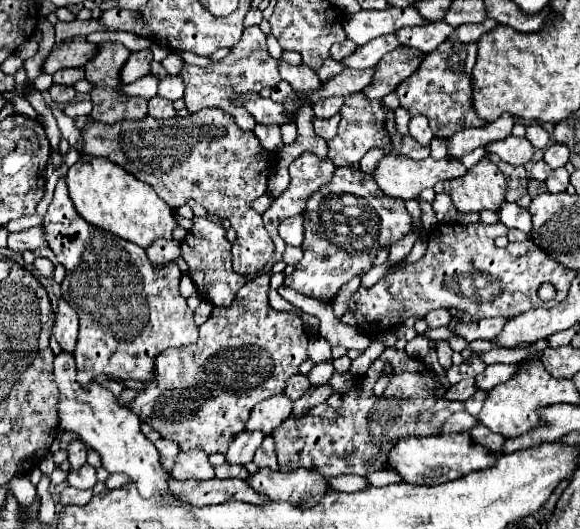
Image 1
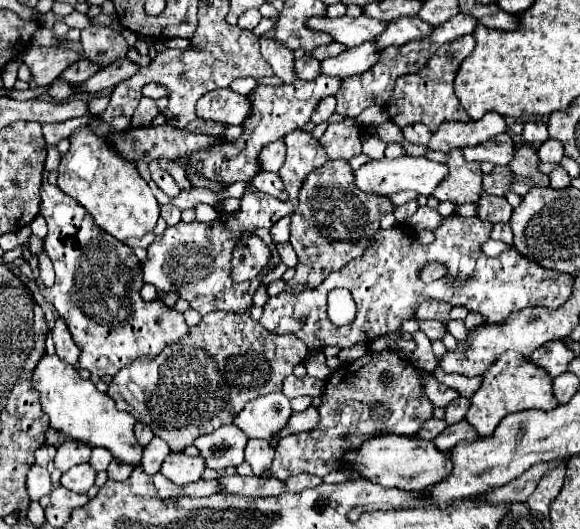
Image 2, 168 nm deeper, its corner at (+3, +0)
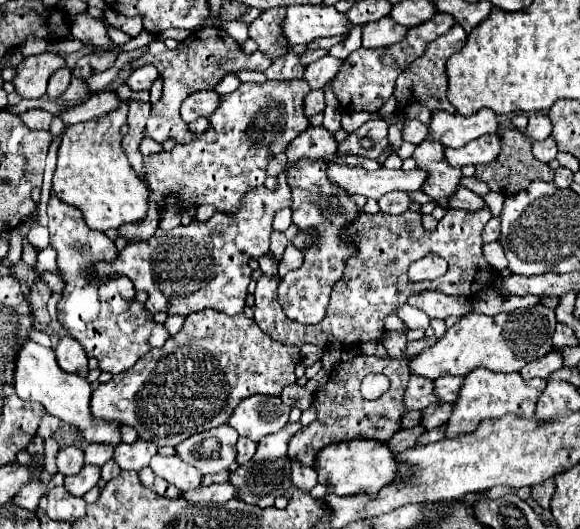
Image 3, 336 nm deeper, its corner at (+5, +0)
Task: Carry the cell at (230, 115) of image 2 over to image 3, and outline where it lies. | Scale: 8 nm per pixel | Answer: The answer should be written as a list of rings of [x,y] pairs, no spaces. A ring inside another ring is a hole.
[[[216,91],[192,93],[192,97],[188,97],[182,103],[180,115],[186,123],[194,123],[198,117],[210,117],[210,113],[214,113],[218,105],[220,105],[220,95]]]

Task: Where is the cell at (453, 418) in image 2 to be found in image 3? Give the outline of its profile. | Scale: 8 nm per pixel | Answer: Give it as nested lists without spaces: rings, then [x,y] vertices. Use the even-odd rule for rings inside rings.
[[[434,403],[430,405],[428,409],[422,411],[422,417],[420,417],[420,425],[424,429],[434,429],[434,427],[440,427],[448,421],[452,413],[452,403]]]

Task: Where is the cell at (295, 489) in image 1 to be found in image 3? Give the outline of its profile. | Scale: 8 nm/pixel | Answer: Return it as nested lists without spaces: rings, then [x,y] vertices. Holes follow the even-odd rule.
[[[218,483],[210,487],[196,487],[192,491],[184,491],[180,499],[186,499],[190,503],[226,503],[236,497],[236,489],[232,489],[232,483]]]

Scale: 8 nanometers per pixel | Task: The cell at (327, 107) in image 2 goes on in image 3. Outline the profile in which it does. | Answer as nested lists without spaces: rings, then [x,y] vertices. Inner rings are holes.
[[[310,91],[306,97],[304,97],[304,111],[308,117],[316,115],[316,113],[322,113],[326,107],[324,103],[324,91]]]

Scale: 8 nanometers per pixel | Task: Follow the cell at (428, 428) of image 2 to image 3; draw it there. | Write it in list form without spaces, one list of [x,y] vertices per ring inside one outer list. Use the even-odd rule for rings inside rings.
[[[420,425],[410,427],[410,429],[400,429],[400,431],[396,431],[396,433],[390,437],[390,441],[388,441],[388,449],[390,449],[392,453],[400,453],[400,451],[416,445],[416,439],[418,439],[418,435],[420,435],[422,431],[424,431],[424,427],[420,427]]]

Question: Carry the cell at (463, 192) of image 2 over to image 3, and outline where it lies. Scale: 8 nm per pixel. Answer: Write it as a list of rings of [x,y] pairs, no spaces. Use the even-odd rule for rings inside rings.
[[[422,141],[412,157],[416,159],[418,169],[428,173],[422,185],[426,195],[430,195],[432,199],[446,199],[456,191],[462,179],[462,171],[460,167],[446,165],[444,145],[440,145],[438,141]]]

